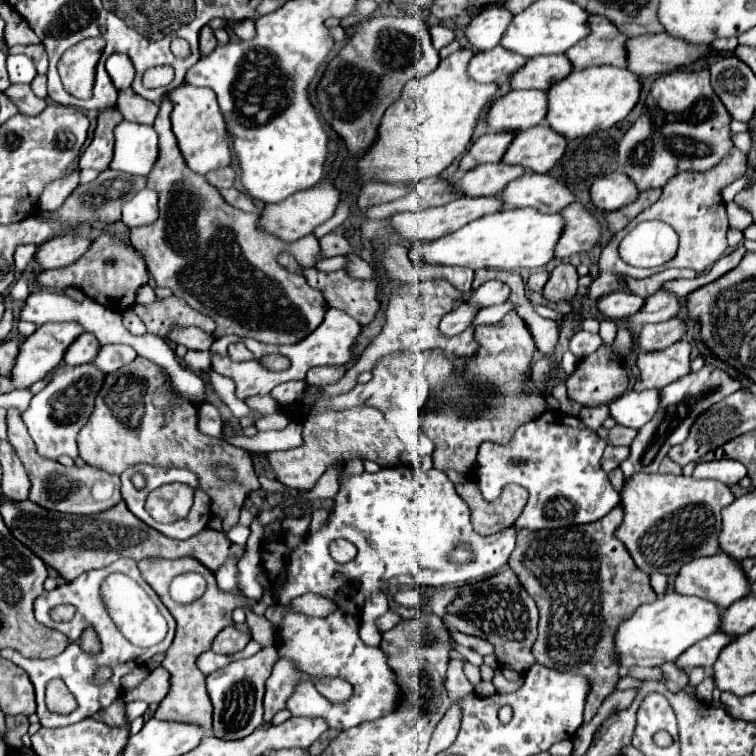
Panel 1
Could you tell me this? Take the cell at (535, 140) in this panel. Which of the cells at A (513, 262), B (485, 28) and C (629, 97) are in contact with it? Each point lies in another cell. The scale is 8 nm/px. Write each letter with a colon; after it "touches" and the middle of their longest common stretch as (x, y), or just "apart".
A: apart
B: apart
C: touches (556, 131)

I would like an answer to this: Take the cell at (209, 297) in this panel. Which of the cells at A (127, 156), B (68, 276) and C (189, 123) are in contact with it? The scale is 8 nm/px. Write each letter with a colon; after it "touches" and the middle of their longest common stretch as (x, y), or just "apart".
A: touches (157, 153)
B: touches (142, 254)
C: touches (178, 142)

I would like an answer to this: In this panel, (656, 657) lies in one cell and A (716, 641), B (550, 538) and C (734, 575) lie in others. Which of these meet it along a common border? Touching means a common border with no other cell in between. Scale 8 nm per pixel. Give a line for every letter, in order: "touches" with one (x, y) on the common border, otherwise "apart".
A: touches (697, 642)
B: touches (615, 633)
C: touches (699, 597)

